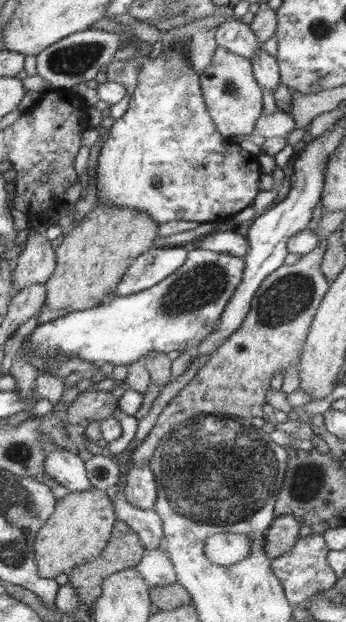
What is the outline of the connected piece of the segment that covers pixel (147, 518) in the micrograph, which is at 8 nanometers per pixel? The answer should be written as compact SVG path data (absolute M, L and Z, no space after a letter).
M125 475L119 477L120 491L113 499L115 513L118 521L126 523L140 537L146 551L162 547L164 533L161 518L154 510L145 511L130 504L123 495Z

